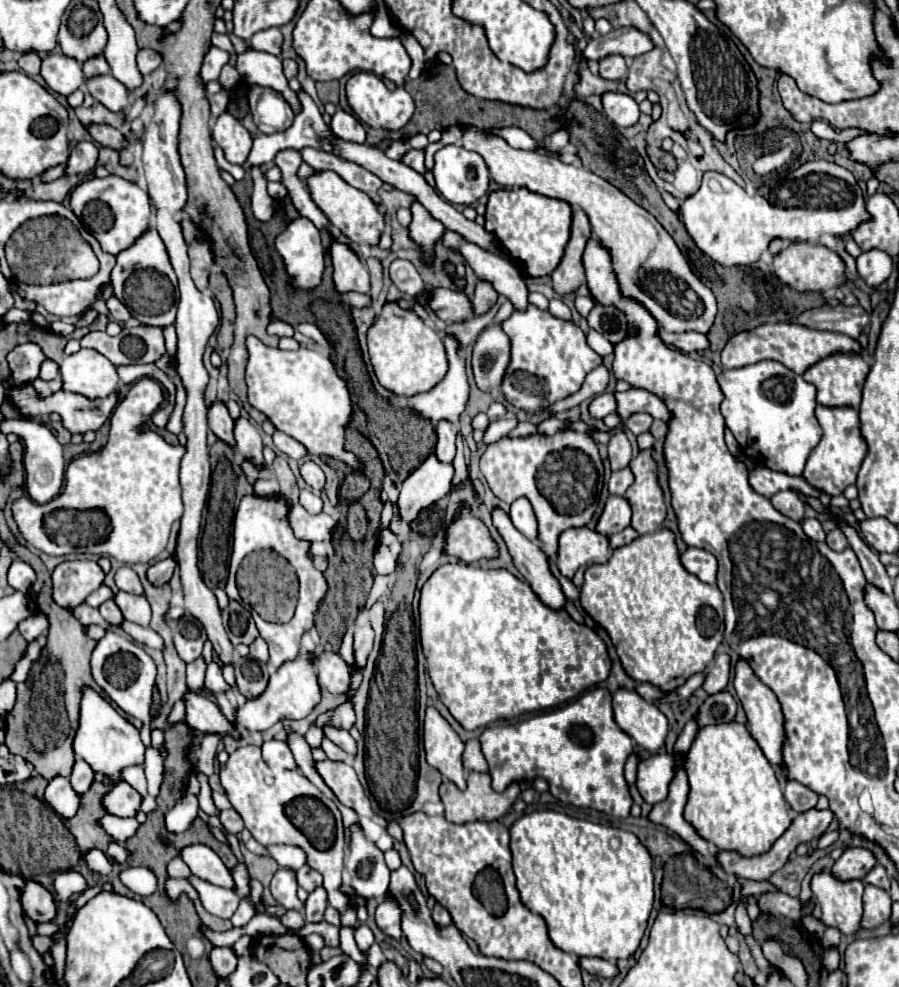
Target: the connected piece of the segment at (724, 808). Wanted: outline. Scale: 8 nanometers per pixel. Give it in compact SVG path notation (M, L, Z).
M734 721L734 723L722 723L722 725L708 725L700 729L684 759L684 769L690 783L690 793L684 807L684 819L696 827L698 835L714 843L718 849L736 851L744 857L762 855L762 853L768 853L774 841L790 827L792 819L788 813L786 799L782 795L782 785L772 765L760 751L758 743L752 739L746 725L740 725Z

